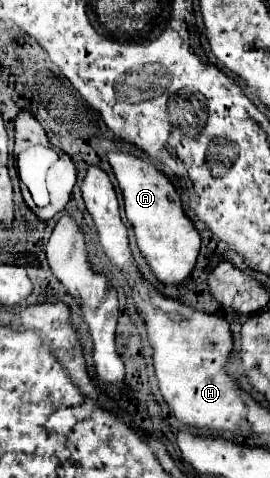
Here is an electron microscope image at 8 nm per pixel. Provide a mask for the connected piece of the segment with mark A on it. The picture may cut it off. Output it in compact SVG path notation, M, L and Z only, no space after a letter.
M107 153L107 161L123 193L125 215L135 229L137 245L159 281L171 285L185 279L197 261L201 235L185 215L179 193L163 171L131 153Z

